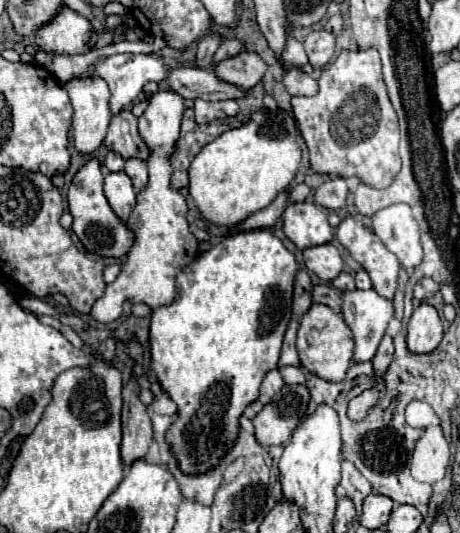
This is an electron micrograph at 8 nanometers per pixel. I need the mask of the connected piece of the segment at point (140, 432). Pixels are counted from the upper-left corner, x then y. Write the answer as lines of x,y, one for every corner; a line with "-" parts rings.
134,378
124,386
124,408
122,408
122,446
120,456
128,468
132,462
146,458
152,444
152,422
146,406
138,398
138,384

